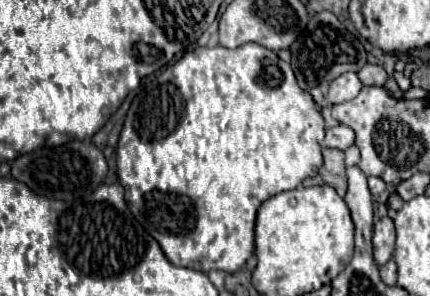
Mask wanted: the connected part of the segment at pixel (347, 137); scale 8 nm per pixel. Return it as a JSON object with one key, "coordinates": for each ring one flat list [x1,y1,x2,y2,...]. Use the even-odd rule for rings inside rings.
{"coordinates":[[345,124,329,128,327,134,325,134,325,140,323,140,323,146,337,148,337,150,345,150,351,144,355,144,355,132]]}

